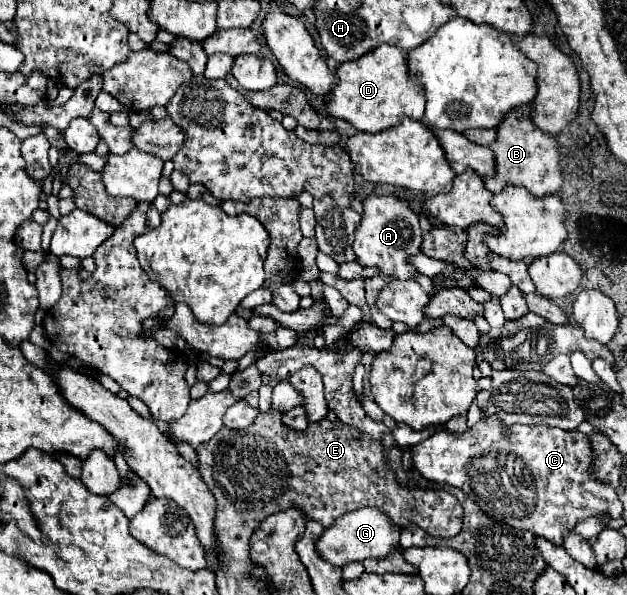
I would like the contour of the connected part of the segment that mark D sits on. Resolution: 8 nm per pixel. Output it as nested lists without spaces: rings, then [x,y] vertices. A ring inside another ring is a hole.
[[[380,45],[356,61],[346,61],[338,69],[338,83],[328,95],[328,113],[352,123],[358,131],[380,133],[402,123],[402,119],[424,117],[424,91],[410,77],[408,53],[394,45]]]

